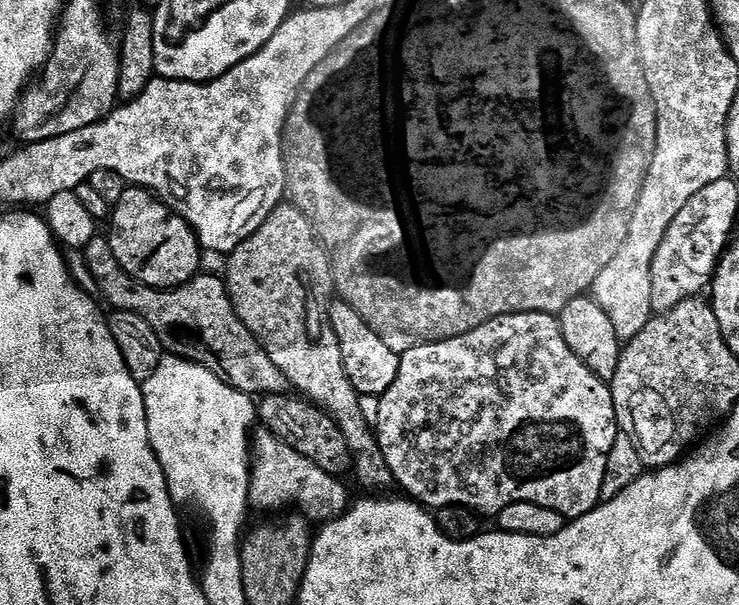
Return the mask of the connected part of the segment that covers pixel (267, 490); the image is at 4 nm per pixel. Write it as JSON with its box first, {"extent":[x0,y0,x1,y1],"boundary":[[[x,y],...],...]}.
{"extent":[248,430,348,522],"boundary":[[[260,430],[250,440],[250,467],[252,484],[248,488],[248,502],[253,509],[264,514],[280,514],[291,504],[300,504],[299,511],[309,521],[327,522],[348,511],[348,492],[340,485],[341,481],[324,472],[310,458],[302,458],[298,450],[286,446],[273,432]]]}

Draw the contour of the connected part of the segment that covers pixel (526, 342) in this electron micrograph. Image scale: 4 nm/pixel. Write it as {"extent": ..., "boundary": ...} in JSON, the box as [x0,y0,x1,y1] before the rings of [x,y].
{"extent":[374,312,618,521],"boundary":[[[515,312],[509,316],[496,316],[490,322],[462,334],[433,344],[423,344],[403,353],[398,366],[398,378],[394,386],[379,397],[380,409],[374,423],[376,441],[394,474],[396,484],[404,487],[411,499],[429,510],[442,508],[471,508],[477,514],[500,513],[514,502],[530,502],[546,506],[546,510],[558,510],[569,521],[592,512],[601,503],[602,482],[606,478],[606,462],[618,435],[616,411],[612,401],[611,387],[600,380],[581,362],[578,354],[566,346],[562,338],[560,321],[550,312]]]}

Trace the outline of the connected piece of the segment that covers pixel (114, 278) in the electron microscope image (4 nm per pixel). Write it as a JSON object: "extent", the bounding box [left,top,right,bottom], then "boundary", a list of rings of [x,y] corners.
{"extent":[82,234,290,398],"boundary":[[[104,234],[95,235],[82,249],[82,255],[86,258],[90,274],[94,274],[94,282],[98,282],[100,296],[108,299],[113,304],[111,307],[117,312],[129,312],[138,314],[138,318],[146,318],[154,334],[158,334],[165,353],[181,356],[183,360],[193,360],[195,364],[209,368],[222,382],[256,398],[289,391],[290,385],[286,374],[282,374],[282,370],[278,370],[278,366],[270,362],[270,354],[266,354],[266,350],[254,333],[238,318],[232,300],[228,296],[227,283],[221,277],[219,280],[216,276],[197,274],[187,284],[181,284],[178,288],[151,288],[140,284],[133,276],[126,274],[126,270],[122,270],[118,258],[114,258],[107,235]]]}

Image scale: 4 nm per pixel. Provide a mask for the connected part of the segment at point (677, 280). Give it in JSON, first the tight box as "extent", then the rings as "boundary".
{"extent":[652,194,722,313],"boundary":[[[696,194],[674,218],[674,222],[664,232],[662,242],[652,259],[652,307],[657,313],[668,312],[684,300],[701,295],[709,287],[716,275],[716,265],[720,263],[722,253],[714,244],[698,242],[700,230],[698,224],[706,214],[706,202]]]}

